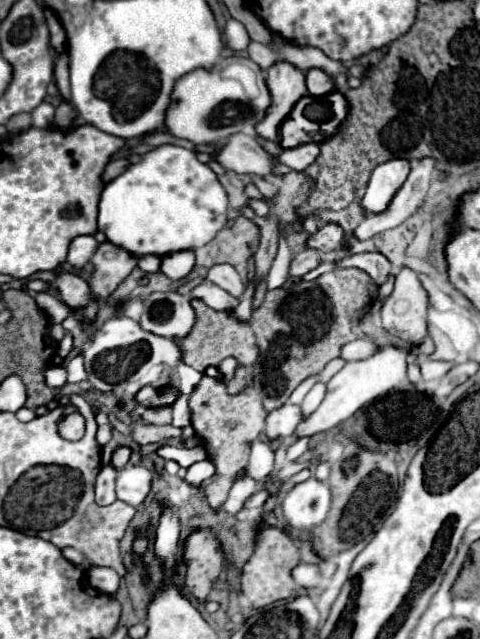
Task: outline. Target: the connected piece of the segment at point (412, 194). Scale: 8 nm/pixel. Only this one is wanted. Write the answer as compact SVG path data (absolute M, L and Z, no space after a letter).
M429 158L415 160L411 164L409 178L405 180L405 184L397 192L393 204L389 206L389 212L381 212L381 216L367 216L355 228L355 236L359 240L367 240L367 238L371 238L371 236L375 236L375 234L379 234L383 230L399 226L411 214L415 214L419 204L425 200L425 196L427 196L427 192L431 188L433 170L435 170L435 160L429 160Z

